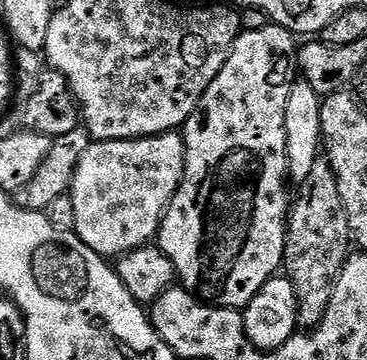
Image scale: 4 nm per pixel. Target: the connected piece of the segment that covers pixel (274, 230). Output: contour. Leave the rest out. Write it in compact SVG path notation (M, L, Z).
M263 23L260 29L251 29L240 32L236 37L233 47L227 52L225 63L221 71L209 83L209 87L203 93L199 105L187 117L186 125L182 126L181 136L185 149L185 165L183 167L183 178L176 187L175 194L171 196L171 203L167 212L163 214L163 220L159 223L157 234L157 247L170 259L175 274L188 293L198 297L204 303L220 305L222 309L247 308L254 296L261 291L268 280L276 276L277 270L283 264L283 252L285 251L286 231L289 214L289 198L287 199L287 181L289 182L289 170L287 168L287 144L285 143L285 99L289 99L291 82L293 80L293 58L297 53L296 38L280 25L274 23Z

